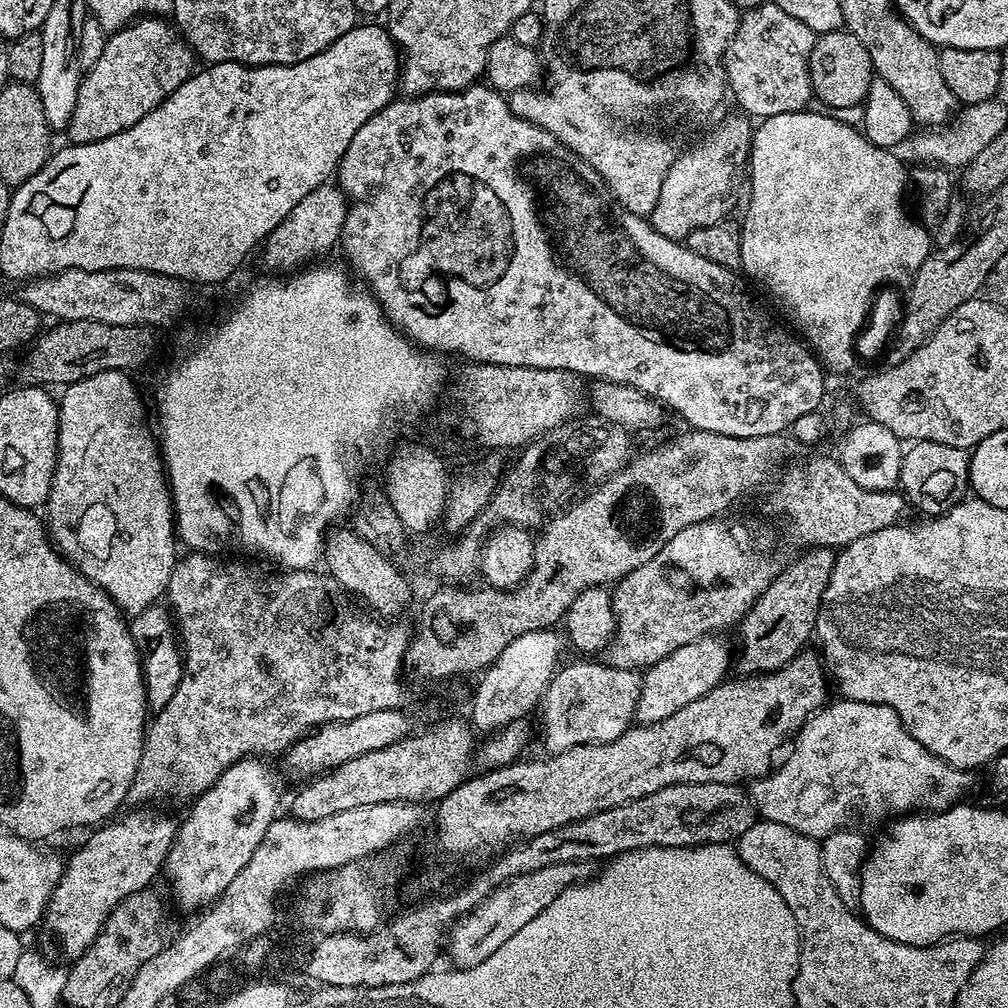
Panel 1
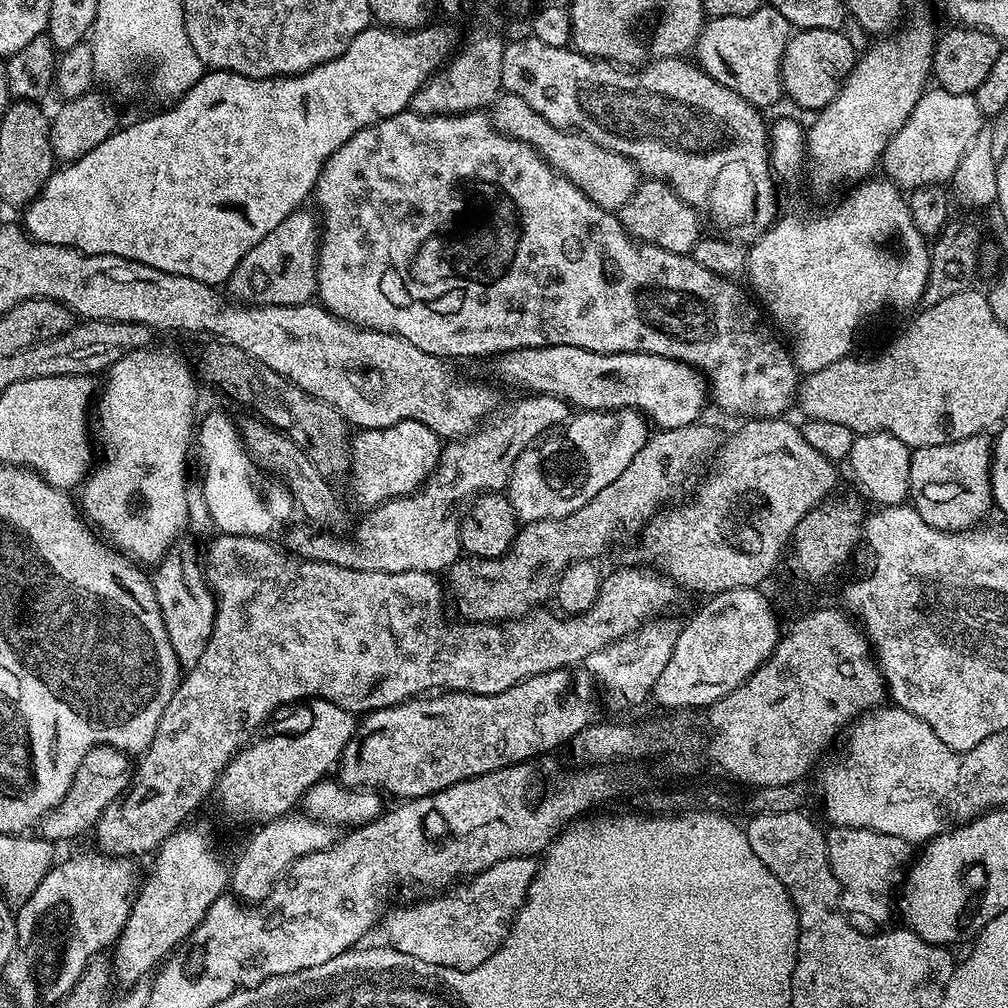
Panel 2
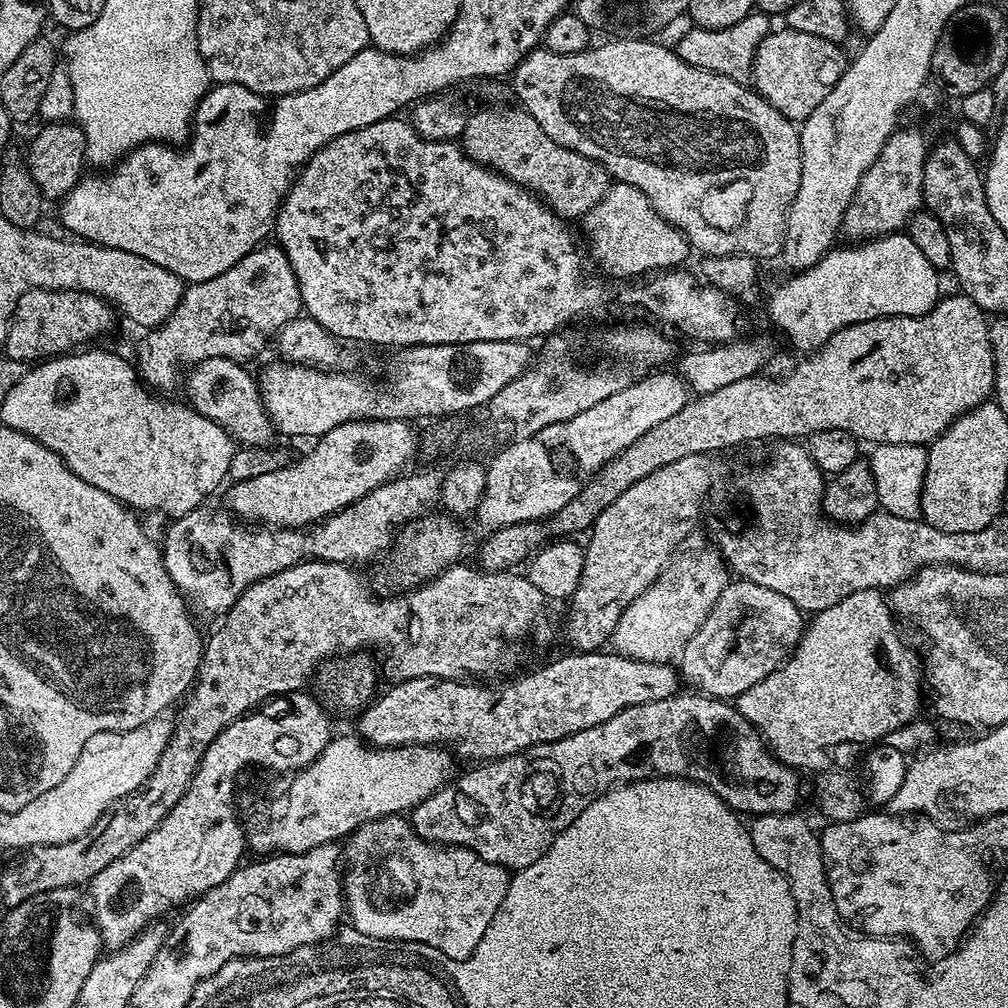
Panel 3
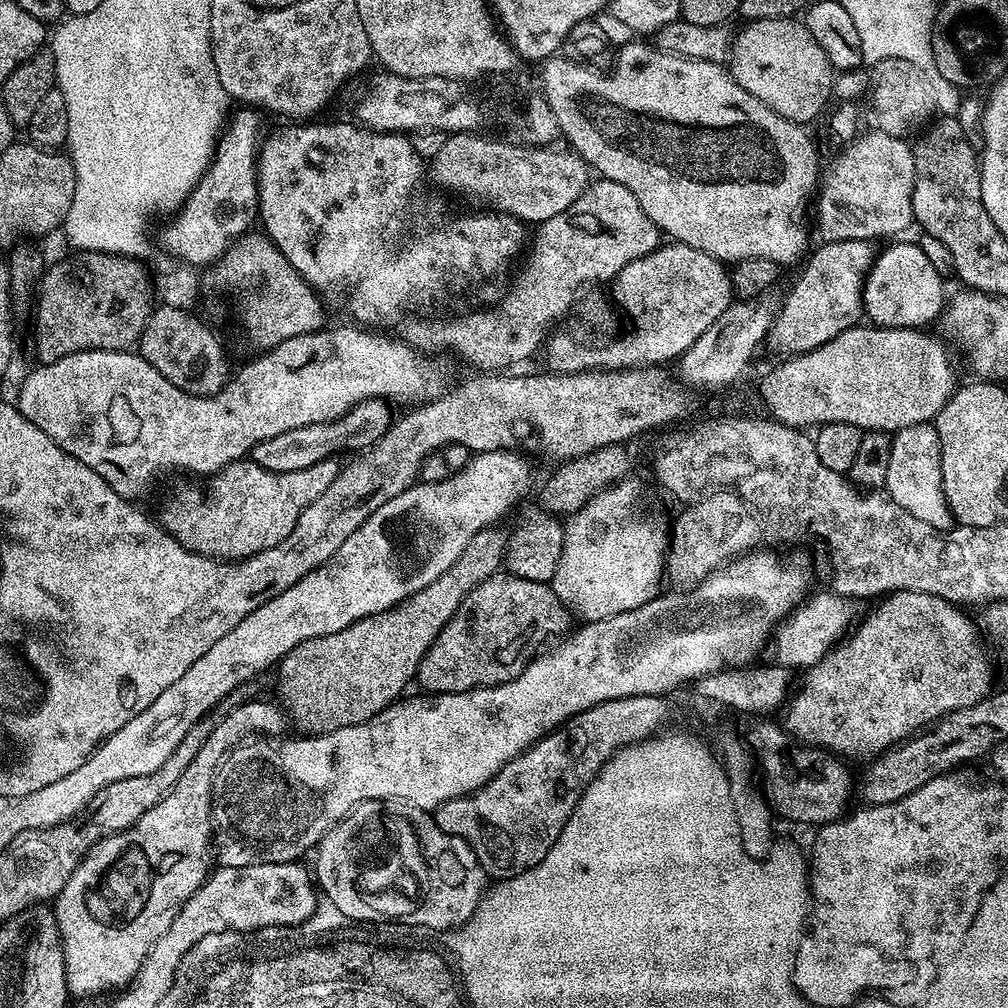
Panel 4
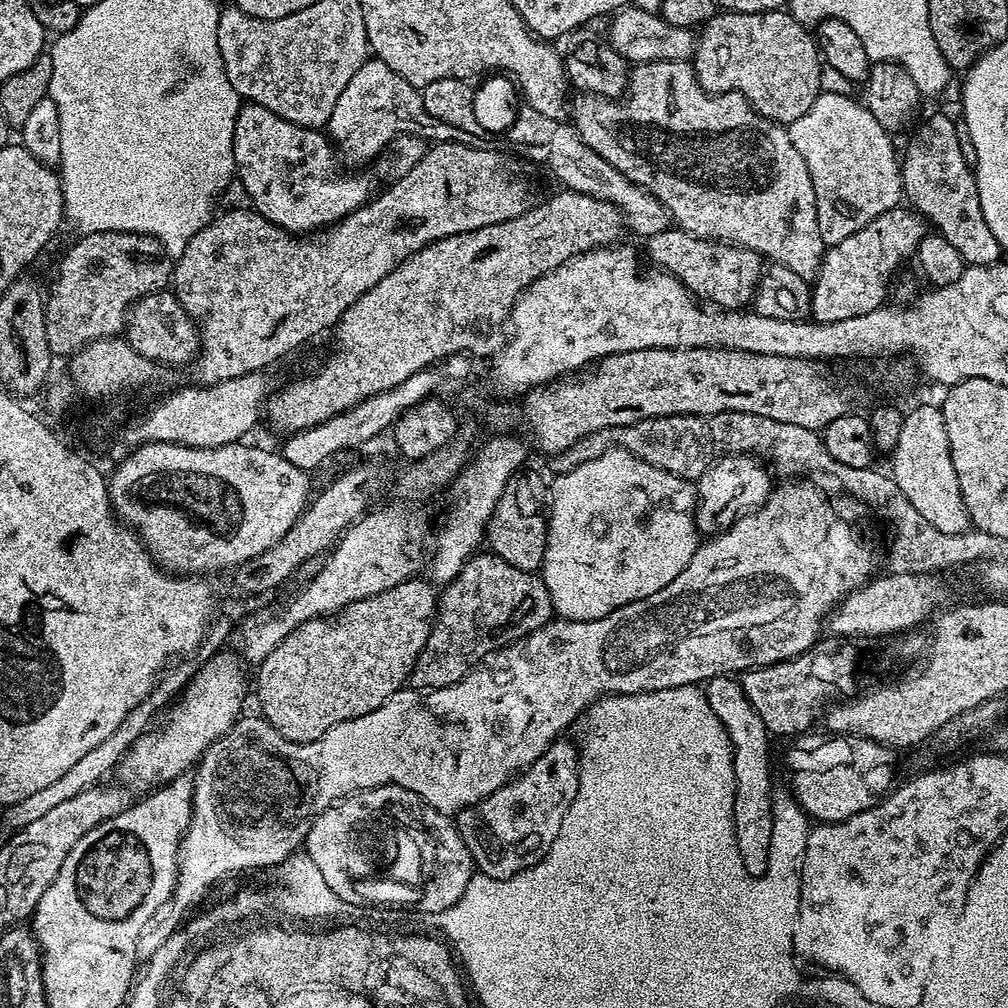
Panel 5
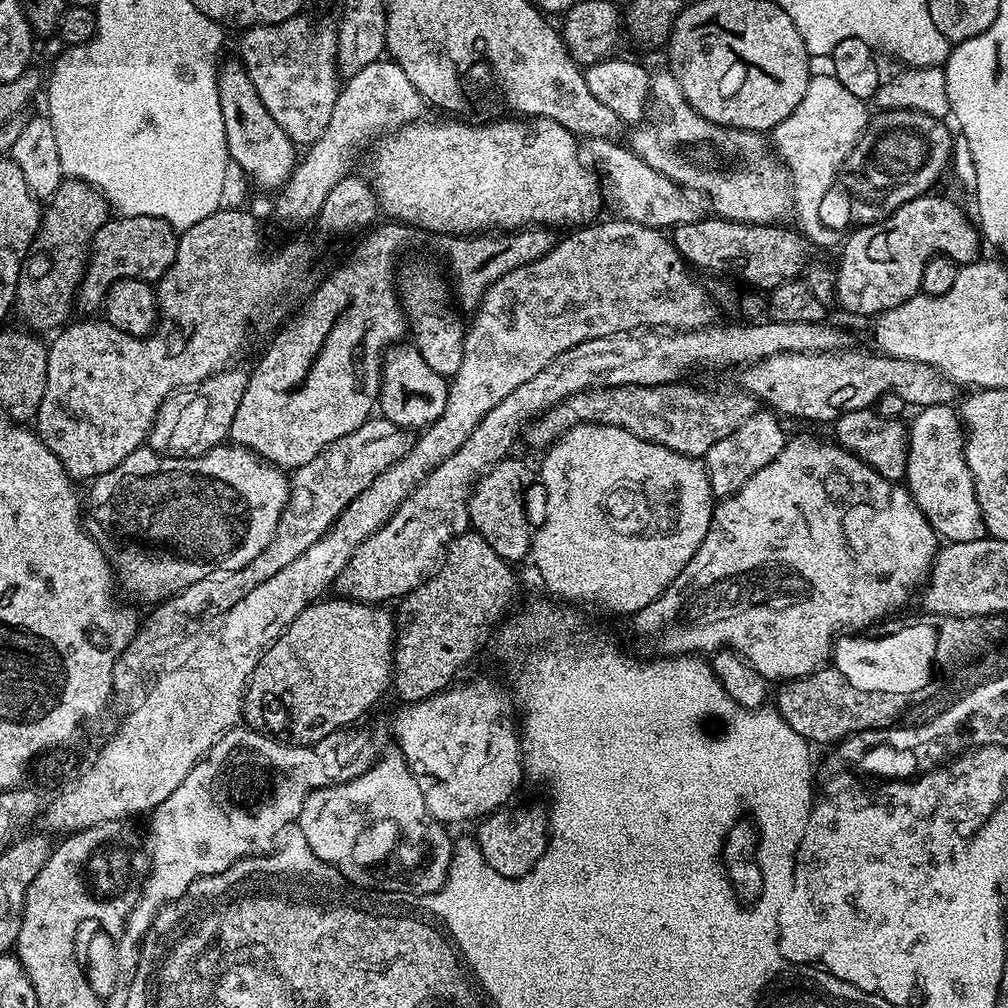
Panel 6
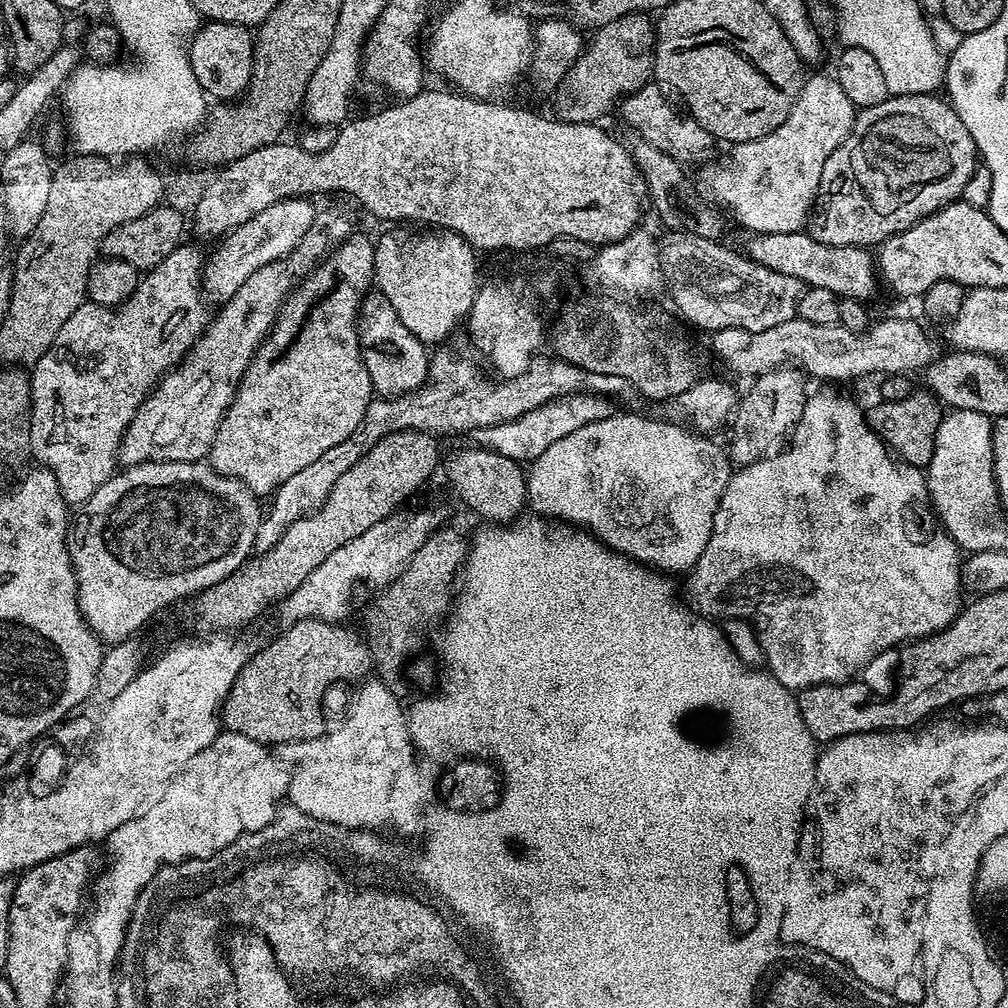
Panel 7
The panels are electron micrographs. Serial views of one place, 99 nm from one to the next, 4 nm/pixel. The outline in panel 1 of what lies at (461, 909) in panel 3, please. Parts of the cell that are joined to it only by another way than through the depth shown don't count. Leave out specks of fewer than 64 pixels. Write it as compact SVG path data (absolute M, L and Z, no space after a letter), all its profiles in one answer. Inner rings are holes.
M576 862L547 864L538 870L530 870L530 874L522 874L515 876L513 880L505 880L502 886L494 889L476 908L467 912L465 916L461 916L455 924L451 925L450 935L446 940L446 952L452 955L451 963L457 968L469 968L478 966L478 962L486 962L486 958L490 958L490 954L494 954L494 950L498 950L498 946L502 946L502 942L514 938L514 934L518 934L518 930L522 930L522 926L526 926L526 922L538 918L538 914L542 914L542 910L546 910L546 906L550 906L550 902L554 902L554 898L558 898L562 894L562 890L566 890L572 884L581 883L580 868L581 865Z

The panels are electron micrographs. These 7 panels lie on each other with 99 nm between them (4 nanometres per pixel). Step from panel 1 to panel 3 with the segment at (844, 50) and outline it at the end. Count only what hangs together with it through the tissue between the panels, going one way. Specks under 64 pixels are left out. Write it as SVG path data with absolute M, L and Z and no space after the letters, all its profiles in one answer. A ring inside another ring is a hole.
M787 26L781 28L781 32L769 31L767 38L758 46L750 80L755 91L770 106L774 106L774 110L790 121L803 122L842 78L846 67L845 49L826 42L826 38L802 34L802 30Z

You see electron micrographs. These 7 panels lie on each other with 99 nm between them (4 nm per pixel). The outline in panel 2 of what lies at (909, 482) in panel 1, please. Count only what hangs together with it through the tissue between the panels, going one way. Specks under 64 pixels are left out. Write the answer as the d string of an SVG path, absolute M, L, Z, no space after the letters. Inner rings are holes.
M981 434L962 438L953 444L943 444L933 448L917 448L912 452L910 462L910 503L916 513L939 532L967 532L975 529L976 524L988 511L993 511L992 503L992 453L994 444L987 435Z

